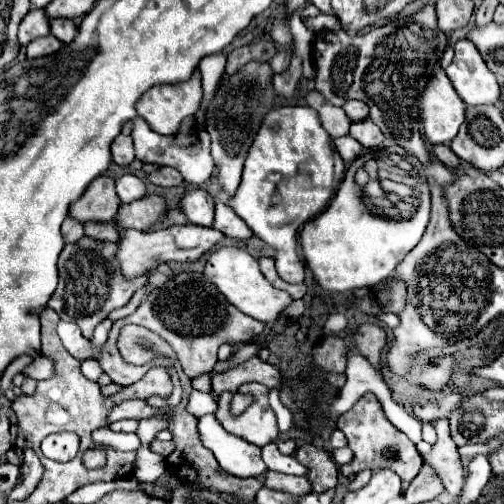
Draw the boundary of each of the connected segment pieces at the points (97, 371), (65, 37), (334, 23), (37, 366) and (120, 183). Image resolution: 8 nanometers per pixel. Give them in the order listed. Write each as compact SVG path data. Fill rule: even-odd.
M84 360L84 362L82 362L82 374L84 374L86 378L90 378L90 380L98 380L100 374L102 374L102 368L100 368L100 364L94 362L94 360Z
M58 18L50 22L50 32L64 44L70 44L74 40L74 32L76 32L76 24L74 20L66 20L66 18Z
M318 14L314 18L306 18L306 26L314 28L314 32L338 32L340 26L338 26L338 18L336 16L328 16L328 14Z
M38 356L38 358L24 370L24 376L34 378L34 380L52 378L52 376L54 376L54 362L50 362L50 358Z
M124 174L124 176L116 178L114 184L116 184L116 194L122 202L132 202L132 200L142 198L146 194L144 182L134 174Z

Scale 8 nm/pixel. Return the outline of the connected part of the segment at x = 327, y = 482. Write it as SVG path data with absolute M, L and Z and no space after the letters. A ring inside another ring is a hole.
M300 446L294 452L294 458L298 458L298 462L302 462L302 466L306 466L306 478L310 480L312 492L326 492L330 488L336 486L338 482L338 466L332 460L332 456L324 450L324 448L316 448L316 446Z

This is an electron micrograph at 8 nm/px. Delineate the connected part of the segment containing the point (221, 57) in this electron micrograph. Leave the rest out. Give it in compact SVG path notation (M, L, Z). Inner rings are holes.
M218 52L214 56L202 58L198 64L198 70L202 74L202 88L204 88L204 104L208 104L212 100L212 94L218 86L218 80L224 74L224 66L226 66L226 54Z

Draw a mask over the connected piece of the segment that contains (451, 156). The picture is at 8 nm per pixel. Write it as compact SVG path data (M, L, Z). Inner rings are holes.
M446 144L432 146L432 154L434 154L442 164L446 164L448 168L456 168L456 166L460 164L460 158L458 158Z

